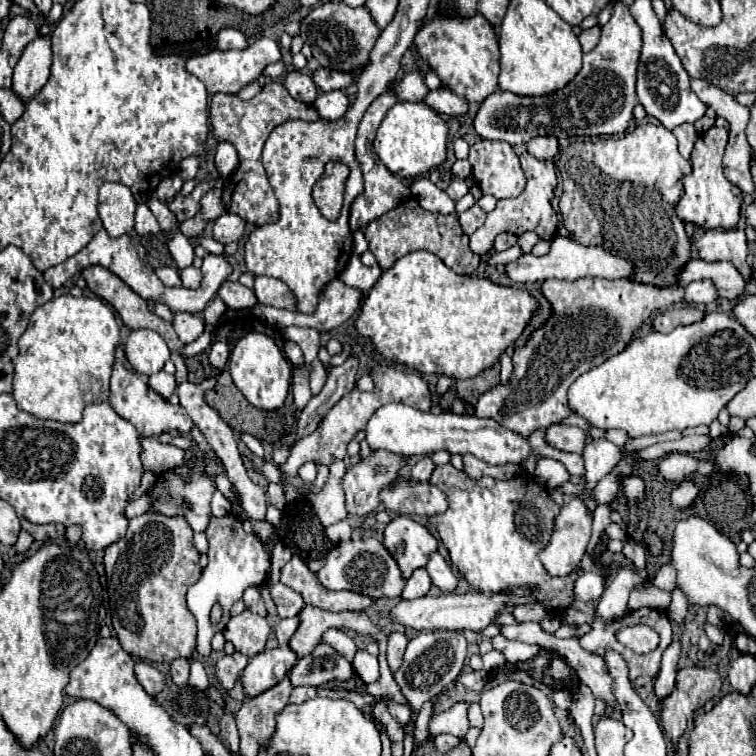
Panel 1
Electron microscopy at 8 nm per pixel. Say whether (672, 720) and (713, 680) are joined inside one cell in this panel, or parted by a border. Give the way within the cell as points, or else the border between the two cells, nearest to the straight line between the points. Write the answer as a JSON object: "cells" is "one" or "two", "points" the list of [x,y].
{"cells":"one","points":[[683,706]]}

